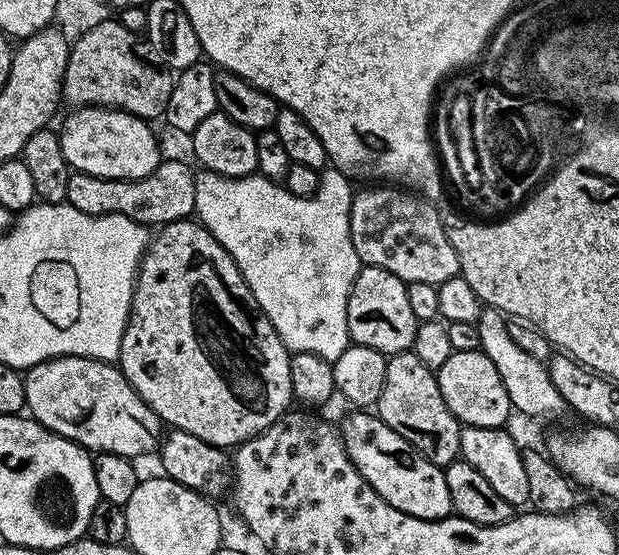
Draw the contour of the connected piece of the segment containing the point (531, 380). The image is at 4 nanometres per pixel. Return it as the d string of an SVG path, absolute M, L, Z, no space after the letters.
M486 307L478 314L476 326L480 335L480 352L492 359L496 371L500 374L500 383L504 383L504 391L508 391L513 412L535 417L538 421L550 421L553 417L567 416L564 395L560 395L560 391L556 391L556 386L552 384L549 368L543 362L532 359L528 351L523 351L512 340L512 335L508 335L506 322L507 318L498 310Z

